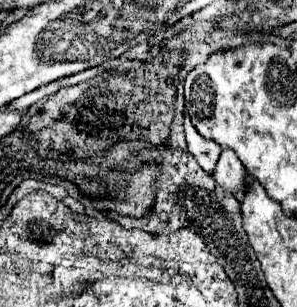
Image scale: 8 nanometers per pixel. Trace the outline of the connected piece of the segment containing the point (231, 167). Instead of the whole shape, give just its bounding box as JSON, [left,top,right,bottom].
[215,150,247,194]

